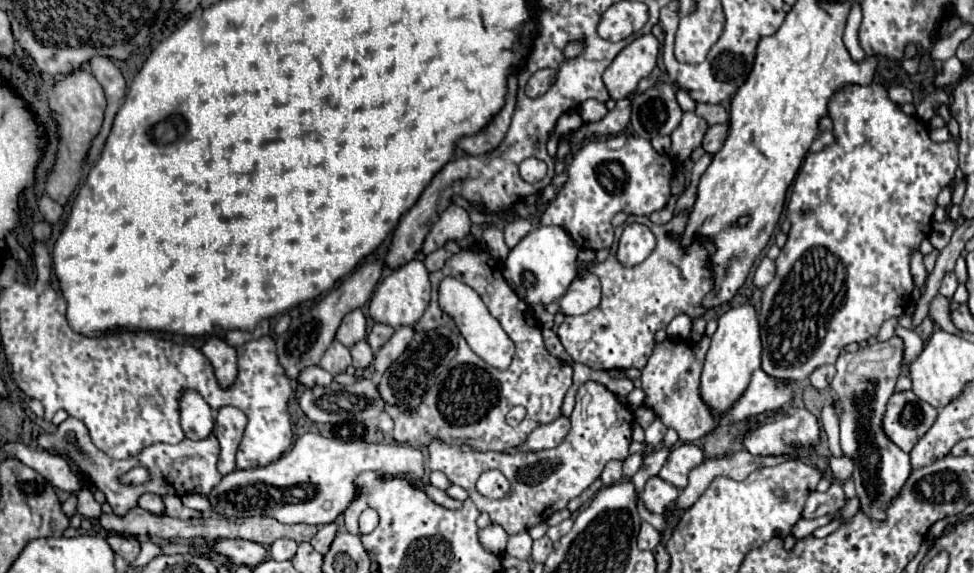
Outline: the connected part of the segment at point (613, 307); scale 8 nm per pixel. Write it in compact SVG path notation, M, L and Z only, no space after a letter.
M689 210L675 214L673 220L663 226L657 226L647 216L629 215L623 228L639 222L648 226L659 238L651 256L633 268L621 266L616 257L619 242L616 228L607 260L585 266L599 276L603 298L597 308L583 316L565 316L565 322L557 330L557 336L573 362L587 364L595 370L643 370L653 352L655 334L661 328L667 328L667 324L679 314L687 314L695 320L707 312L703 298L713 290L715 274L709 262L707 246L701 240L693 240L689 246L681 244L687 220Z

